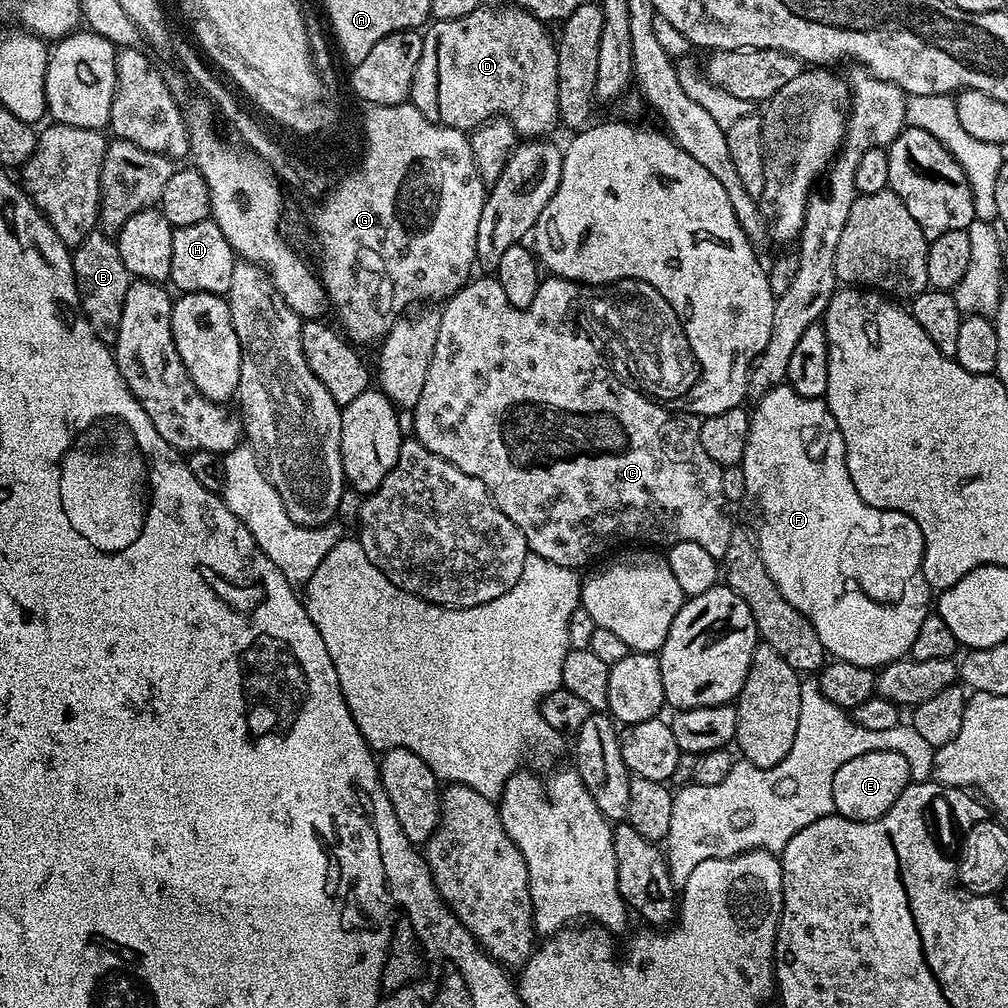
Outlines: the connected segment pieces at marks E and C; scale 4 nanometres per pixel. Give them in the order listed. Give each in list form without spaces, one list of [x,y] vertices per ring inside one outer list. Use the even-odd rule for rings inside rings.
[[[870,751],[844,762],[831,783],[835,813],[850,821],[873,821],[898,800],[912,779],[909,763],[897,751]]]
[[[549,275],[541,279],[538,294],[534,294],[534,302],[530,302],[530,306],[519,308],[510,306],[510,298],[506,298],[502,286],[495,278],[476,279],[469,279],[468,283],[448,297],[439,309],[438,342],[434,342],[434,354],[430,358],[430,370],[426,370],[422,395],[410,412],[412,428],[416,431],[413,432],[415,439],[419,440],[422,446],[426,446],[426,450],[438,454],[438,458],[478,478],[486,486],[492,501],[499,506],[502,514],[506,514],[506,518],[510,518],[510,522],[514,522],[518,530],[522,530],[529,553],[546,558],[546,562],[580,570],[583,564],[590,563],[607,548],[624,544],[627,540],[633,540],[636,543],[633,545],[636,546],[671,546],[678,542],[698,542],[698,546],[705,548],[711,556],[723,558],[726,546],[730,546],[734,525],[728,517],[730,502],[722,494],[724,468],[716,464],[714,458],[710,458],[710,454],[706,454],[706,449],[702,447],[701,417],[669,410],[663,403],[645,396],[637,388],[631,388],[617,376],[603,351],[592,341],[592,337],[578,319],[582,288],[576,281]]]

